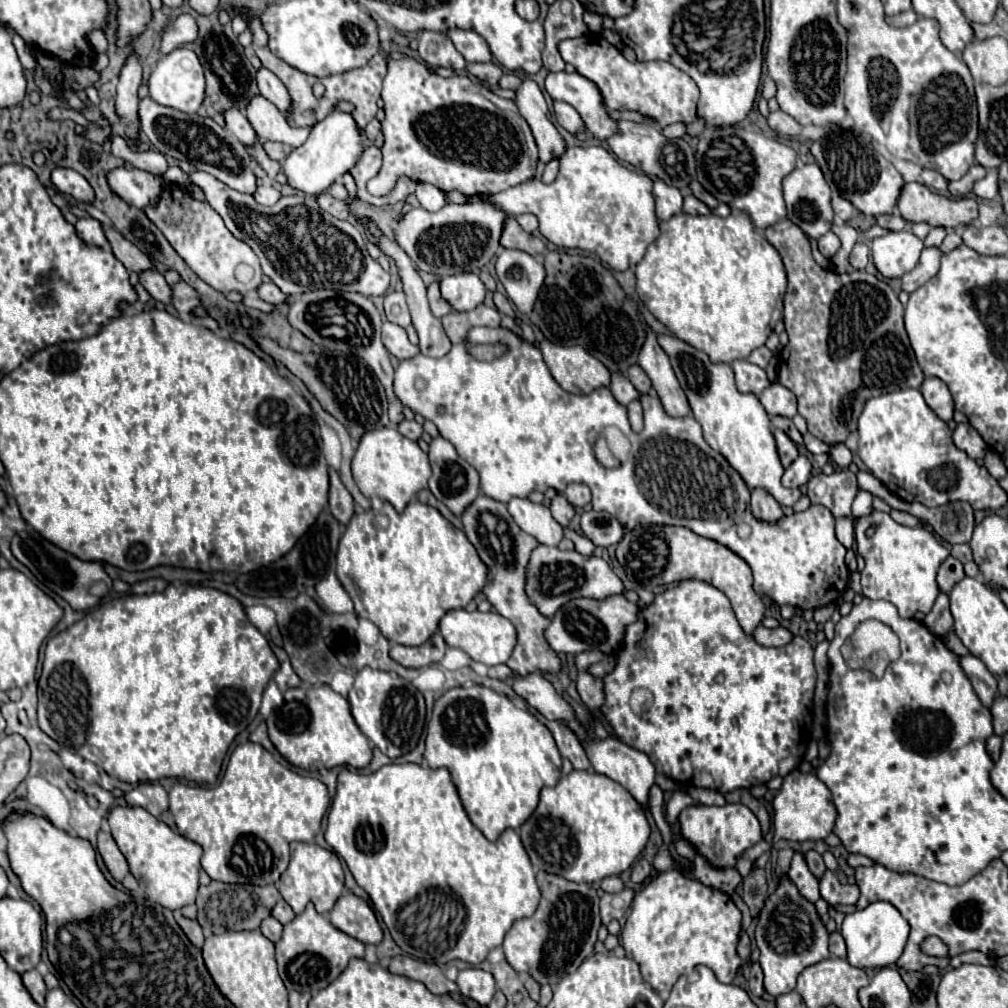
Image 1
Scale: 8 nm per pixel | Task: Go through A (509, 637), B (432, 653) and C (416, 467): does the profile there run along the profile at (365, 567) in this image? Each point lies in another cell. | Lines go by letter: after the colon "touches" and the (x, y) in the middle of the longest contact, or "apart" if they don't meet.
A: touches (445, 614)
B: touches (415, 645)
C: touches (395, 508)

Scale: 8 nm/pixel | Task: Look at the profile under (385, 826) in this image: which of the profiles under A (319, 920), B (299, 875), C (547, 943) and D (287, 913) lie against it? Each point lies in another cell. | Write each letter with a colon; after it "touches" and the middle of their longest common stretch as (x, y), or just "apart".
A: apart
B: touches (335, 853)
C: touches (528, 915)
D: apart

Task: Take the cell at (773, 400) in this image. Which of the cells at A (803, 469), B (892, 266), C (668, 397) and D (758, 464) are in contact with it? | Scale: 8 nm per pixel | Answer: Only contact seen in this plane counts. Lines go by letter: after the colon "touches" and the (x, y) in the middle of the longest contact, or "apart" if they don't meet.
A: apart
B: apart
C: apart
D: touches (763, 407)

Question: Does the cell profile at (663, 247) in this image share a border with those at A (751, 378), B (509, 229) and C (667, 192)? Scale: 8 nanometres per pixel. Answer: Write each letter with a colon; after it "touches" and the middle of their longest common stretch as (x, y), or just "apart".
A: touches (737, 359)
B: apart
C: touches (671, 216)

